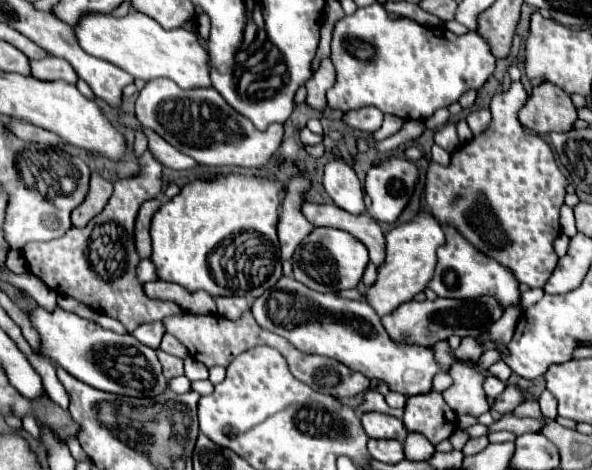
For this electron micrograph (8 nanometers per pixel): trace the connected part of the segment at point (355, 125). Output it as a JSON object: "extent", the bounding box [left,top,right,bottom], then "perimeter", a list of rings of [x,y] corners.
{"extent":[342,107,384,133],"perimeter":[[[362,107],[362,109],[354,109],[350,113],[344,113],[342,121],[346,125],[350,125],[352,129],[364,131],[364,133],[374,133],[376,129],[380,129],[384,115],[374,109],[374,107]]]}

